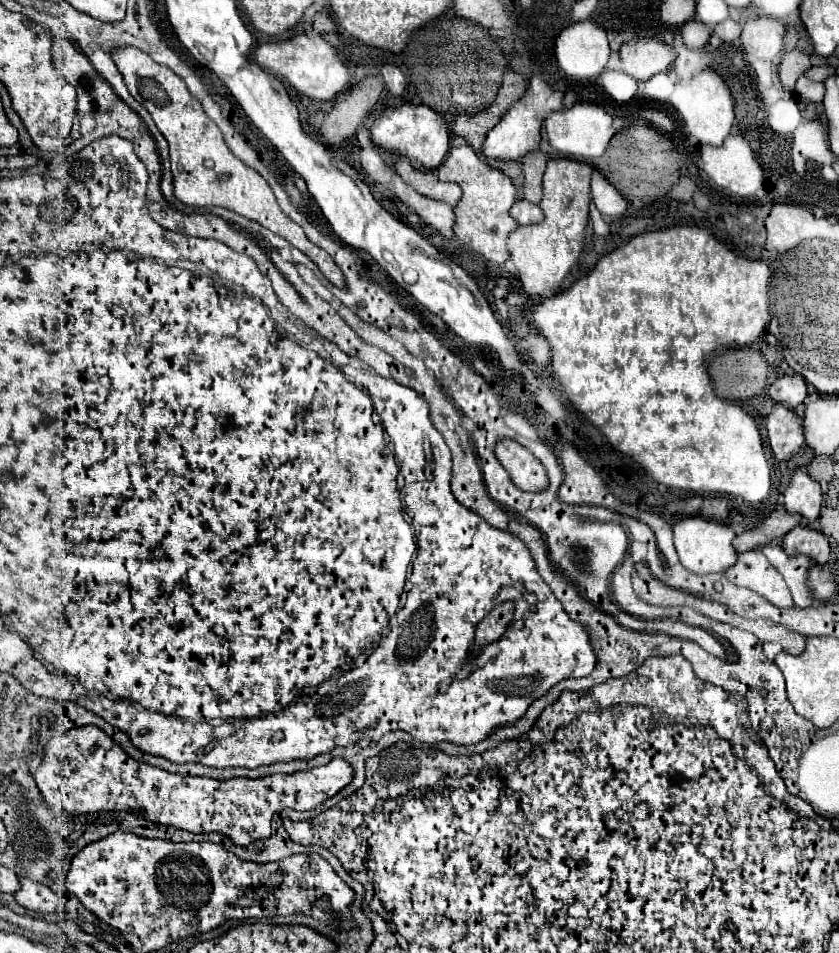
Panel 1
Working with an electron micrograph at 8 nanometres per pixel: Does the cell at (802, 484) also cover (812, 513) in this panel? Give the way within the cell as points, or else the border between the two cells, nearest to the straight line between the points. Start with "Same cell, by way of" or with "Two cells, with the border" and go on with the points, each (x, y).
Same cell, by way of (803, 499)

